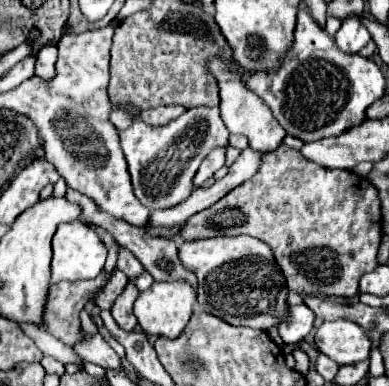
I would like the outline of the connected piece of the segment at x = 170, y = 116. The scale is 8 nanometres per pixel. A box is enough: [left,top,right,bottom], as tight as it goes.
[142,106,186,126]

